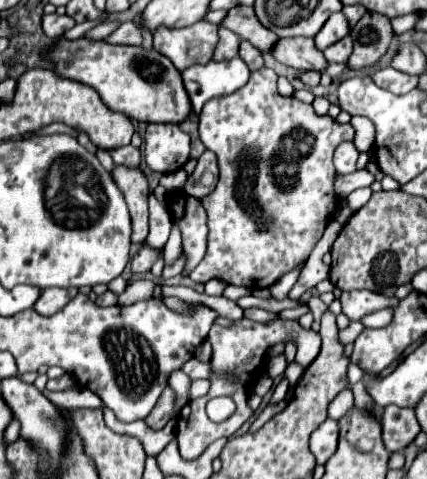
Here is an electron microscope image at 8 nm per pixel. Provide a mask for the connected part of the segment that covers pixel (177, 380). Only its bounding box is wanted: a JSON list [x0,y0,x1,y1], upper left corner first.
[169,371,191,409]

